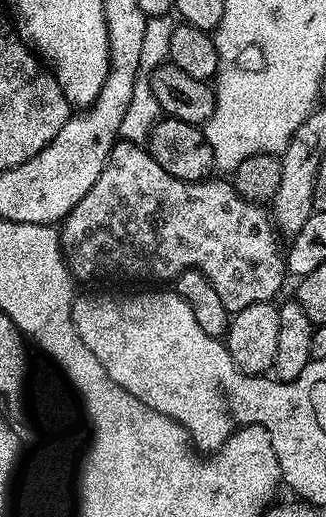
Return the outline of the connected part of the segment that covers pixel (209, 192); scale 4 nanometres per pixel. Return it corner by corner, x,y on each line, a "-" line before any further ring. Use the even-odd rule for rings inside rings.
115,140
113,149
110,150
110,156
106,159
106,165
100,171
100,179
96,179
96,183
92,183
92,187
88,191
88,195
84,195
84,199
80,199
80,203
76,203
67,217
61,222
60,236
62,238
62,255
68,259
68,264
79,278
86,277
89,273
110,273
114,269
114,261
119,261
122,265
130,265
130,269
134,273
142,273
145,269
150,269
150,273
154,277
166,277
170,273
170,265
174,271
184,269
198,269
212,283
212,287
216,287
216,295
220,295
224,307
231,315
240,312
244,307
248,307
252,303
264,303
274,299
274,296
282,289
282,284
288,281
286,272
286,258
284,256
284,245
281,245
280,234
272,220
271,214
266,213
261,204
253,201
245,201
239,193
234,190
233,184
229,180
214,181
215,179
207,179
204,181
181,181
172,175
168,175
168,171
164,171
164,167
160,167
160,163
156,163
156,159
141,144
134,144
126,140

